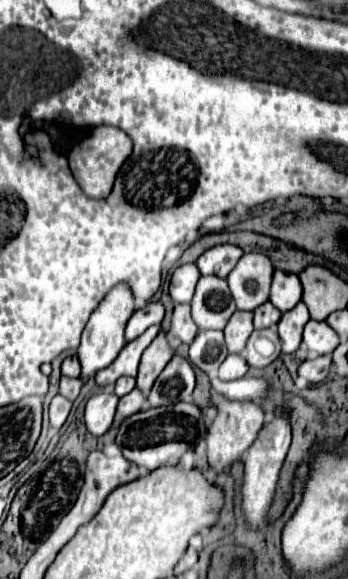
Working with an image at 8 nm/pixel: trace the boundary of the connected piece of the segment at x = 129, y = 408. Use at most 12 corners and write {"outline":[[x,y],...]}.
{"outline":[[135,388],[119,400],[117,414],[129,416],[141,410],[145,396]]}

